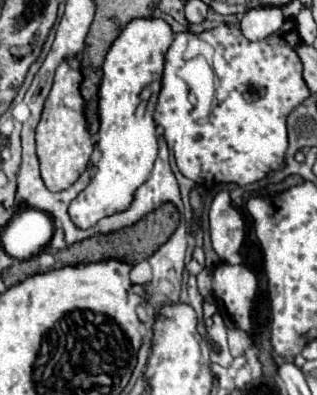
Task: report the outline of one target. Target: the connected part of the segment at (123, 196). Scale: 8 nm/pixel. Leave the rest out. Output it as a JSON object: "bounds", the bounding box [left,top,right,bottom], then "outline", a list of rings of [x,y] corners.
{"bounds":[69,19,173,229],"outline":[[[135,19],[111,45],[105,63],[103,79],[99,85],[99,139],[97,149],[101,153],[97,161],[97,173],[91,177],[89,185],[71,201],[69,217],[79,229],[89,229],[97,225],[103,217],[127,211],[131,207],[135,191],[149,179],[153,161],[157,158],[157,126],[153,121],[153,111],[163,77],[163,59],[173,41],[173,31],[163,19]]]}

